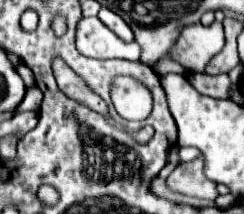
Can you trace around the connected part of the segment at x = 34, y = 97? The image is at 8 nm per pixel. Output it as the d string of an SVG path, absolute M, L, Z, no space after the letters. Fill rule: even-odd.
M32 86L32 88L28 88L28 92L26 92L24 100L20 102L20 106L16 108L16 114L26 112L26 110L38 110L40 102L42 102L42 92L36 86Z

